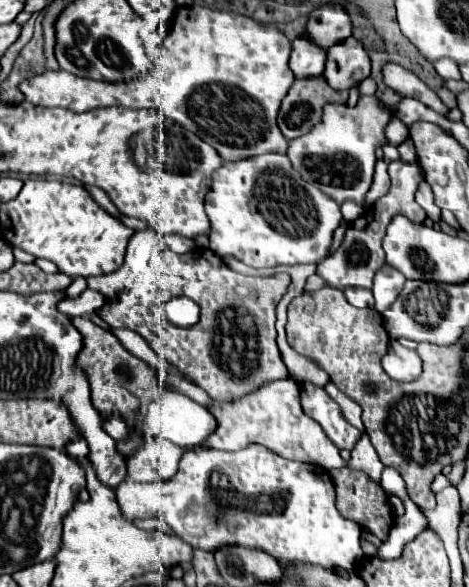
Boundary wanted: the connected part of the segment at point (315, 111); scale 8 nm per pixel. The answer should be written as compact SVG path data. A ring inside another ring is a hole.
M323 75L317 79L295 79L281 103L277 125L285 139L291 141L299 135L305 135L321 121L325 103L347 103L347 97L349 91L331 89Z

